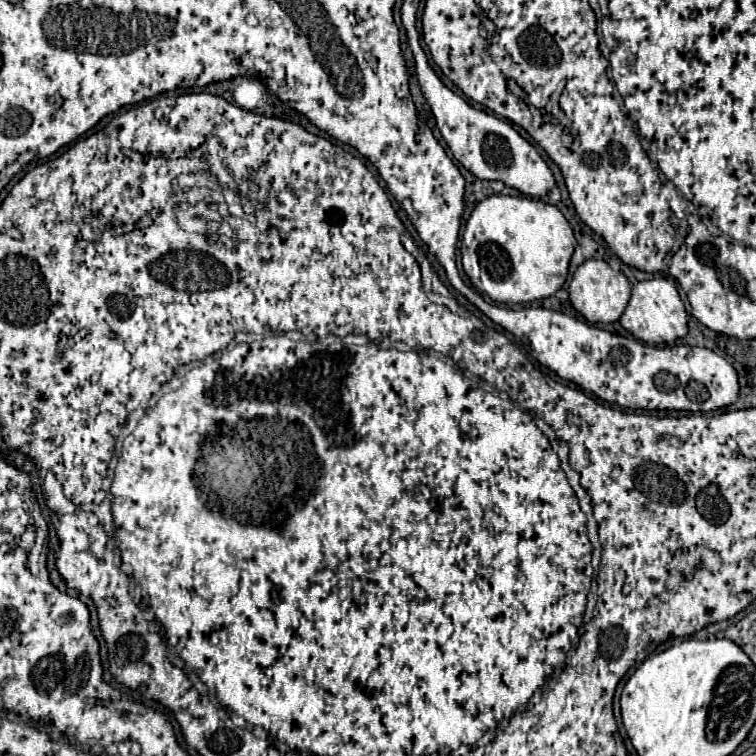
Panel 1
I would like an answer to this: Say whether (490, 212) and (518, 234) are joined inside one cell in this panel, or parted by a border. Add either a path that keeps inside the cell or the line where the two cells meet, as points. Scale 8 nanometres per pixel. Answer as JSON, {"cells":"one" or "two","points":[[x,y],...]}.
{"cells":"one","points":[[492,215],[503,221]]}

